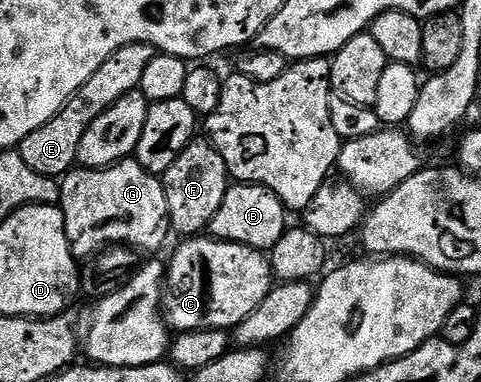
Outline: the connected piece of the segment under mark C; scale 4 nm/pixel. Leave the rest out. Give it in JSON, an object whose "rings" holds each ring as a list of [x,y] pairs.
{"rings":[[[209,235],[191,237],[181,244],[168,260],[164,286],[166,323],[178,333],[196,333],[201,329],[233,330],[264,303],[275,284],[271,258],[263,250],[219,241]]]}

